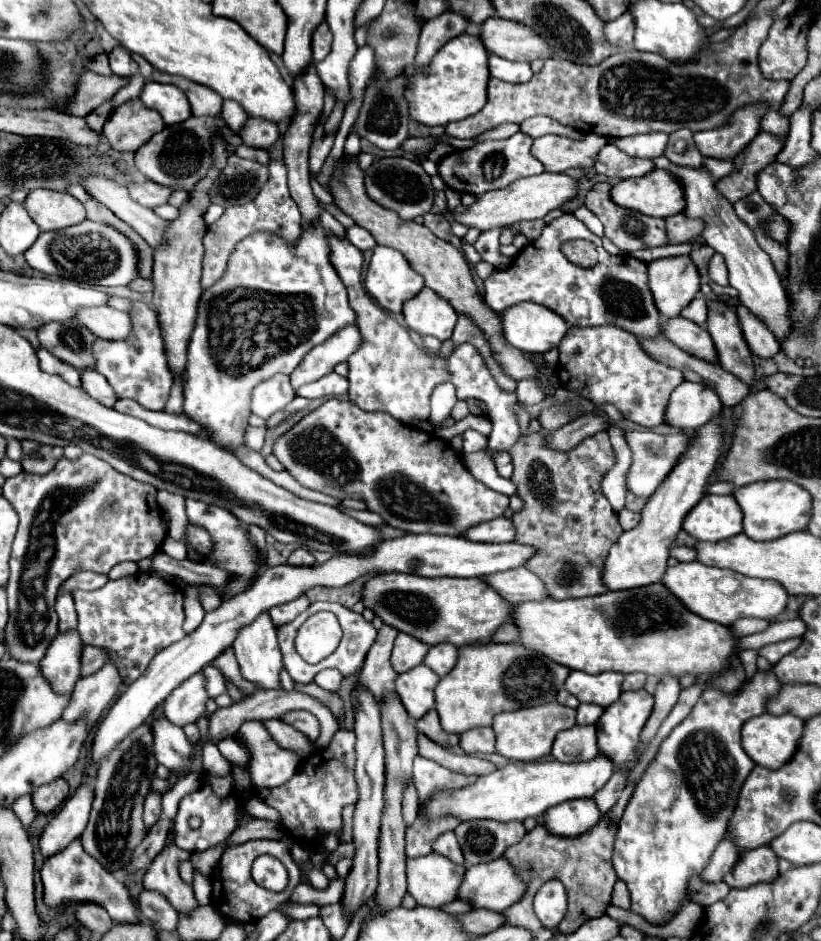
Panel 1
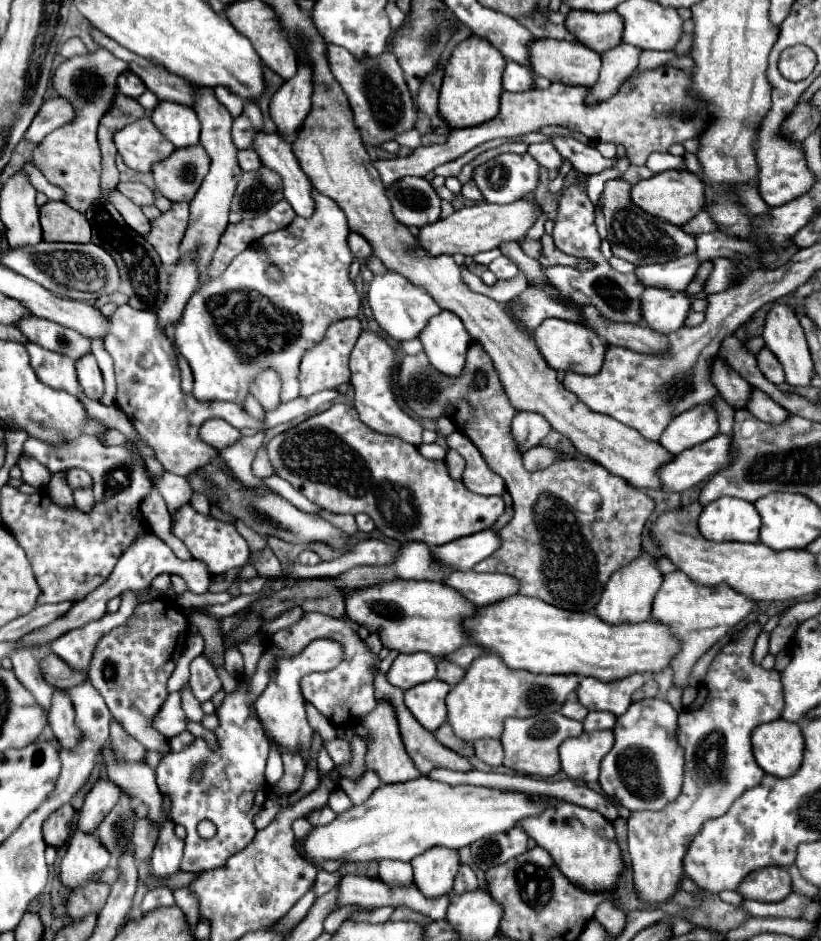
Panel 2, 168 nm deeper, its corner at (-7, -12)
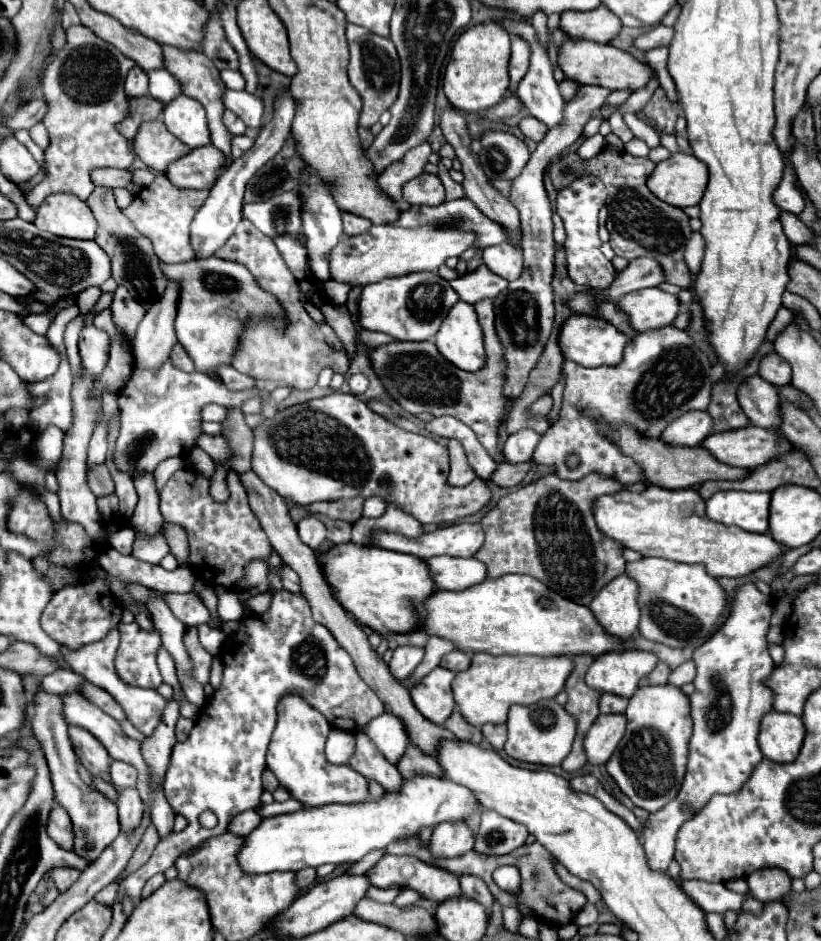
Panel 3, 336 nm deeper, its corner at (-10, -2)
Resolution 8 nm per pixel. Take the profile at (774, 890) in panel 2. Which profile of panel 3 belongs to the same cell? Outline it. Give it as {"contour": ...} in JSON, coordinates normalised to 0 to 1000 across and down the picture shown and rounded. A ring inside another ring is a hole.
{"contour":[[[931,922],[921,925],[914,931],[909,931],[911,948],[926,959],[940,959],[952,956],[962,948],[962,931],[955,929],[955,925],[945,922]]]}

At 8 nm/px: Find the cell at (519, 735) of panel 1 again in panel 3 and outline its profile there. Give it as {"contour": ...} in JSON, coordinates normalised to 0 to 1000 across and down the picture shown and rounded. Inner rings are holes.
{"contour":[[[658,744],[646,750],[624,750],[616,769],[619,786],[614,791],[614,797],[621,806],[633,810],[682,814],[682,810],[692,803],[702,782],[702,765],[692,761],[692,757],[675,744]]]}

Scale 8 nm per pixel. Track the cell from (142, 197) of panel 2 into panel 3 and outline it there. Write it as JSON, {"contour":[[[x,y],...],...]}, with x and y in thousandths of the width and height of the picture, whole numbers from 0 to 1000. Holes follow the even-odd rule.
{"contour":[[[117,179],[112,181],[112,193],[114,198],[153,198],[158,196],[158,181],[144,181],[144,179]]]}

